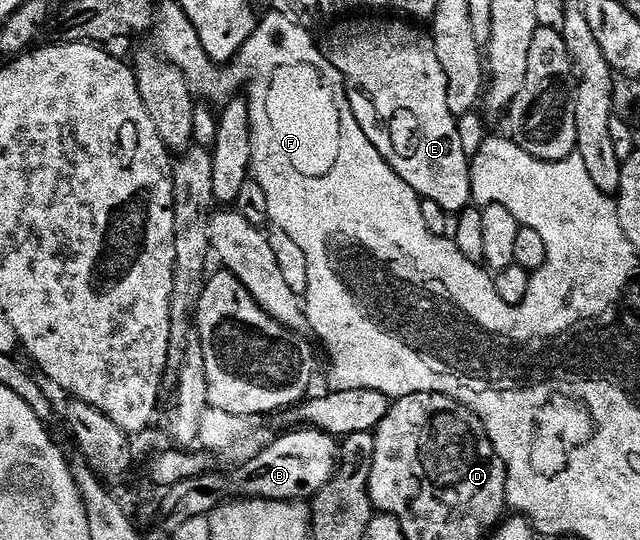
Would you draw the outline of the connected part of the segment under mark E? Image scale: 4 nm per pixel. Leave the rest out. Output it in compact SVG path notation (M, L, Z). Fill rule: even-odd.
M362 16L358 22L358 26L354 26L349 30L346 26L335 25L330 35L326 38L326 46L324 42L324 53L326 59L333 64L343 78L346 79L347 87L351 91L358 93L358 102L354 106L354 115L360 124L360 128L364 128L364 136L368 136L368 140L372 140L372 144L376 148L376 152L380 152L380 156L384 156L384 160L394 171L401 176L410 185L414 191L418 193L419 198L427 198L436 204L440 204L440 208L444 208L447 214L457 216L471 205L470 197L470 158L468 150L466 154L466 146L462 143L462 134L458 131L460 126L459 119L454 117L454 113L448 108L448 76L444 76L444 68L440 65L440 59L436 57L434 51L434 39L429 33L421 34L417 30L417 25L411 24L406 20L398 20L402 22L373 22L373 17Z

